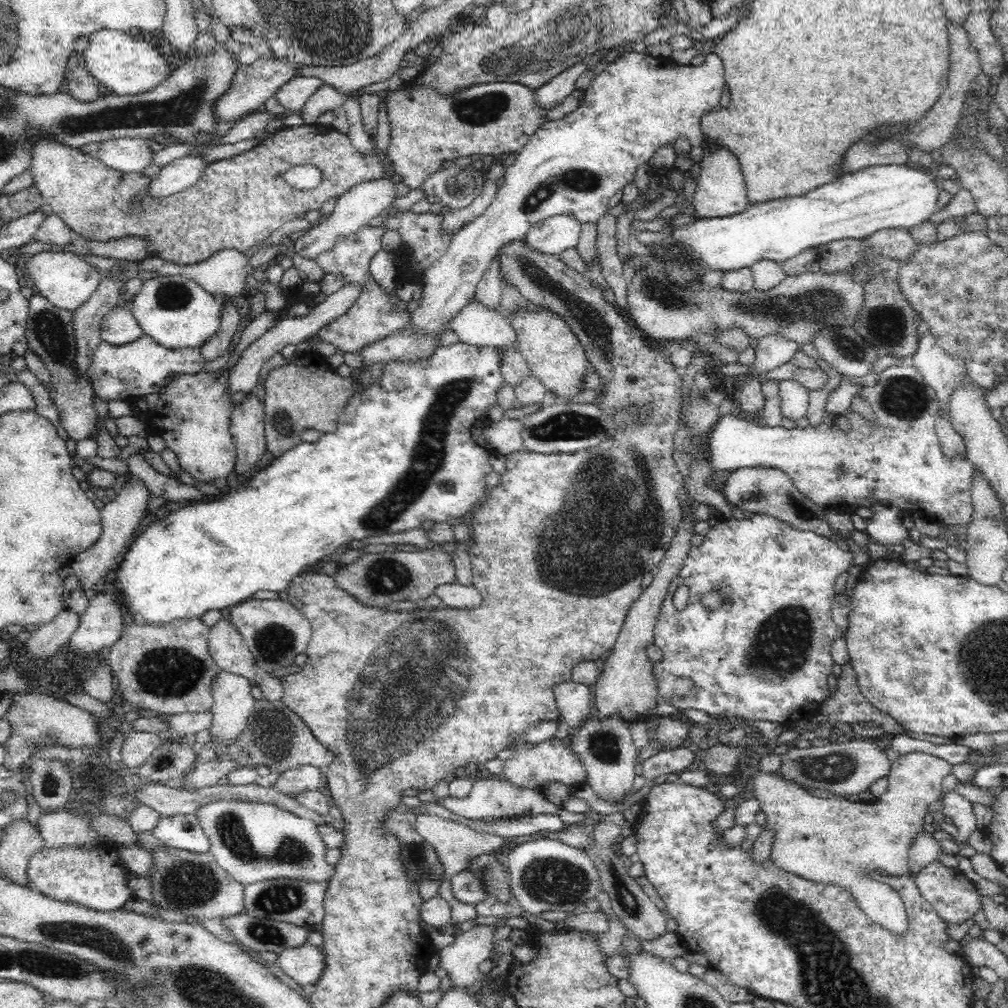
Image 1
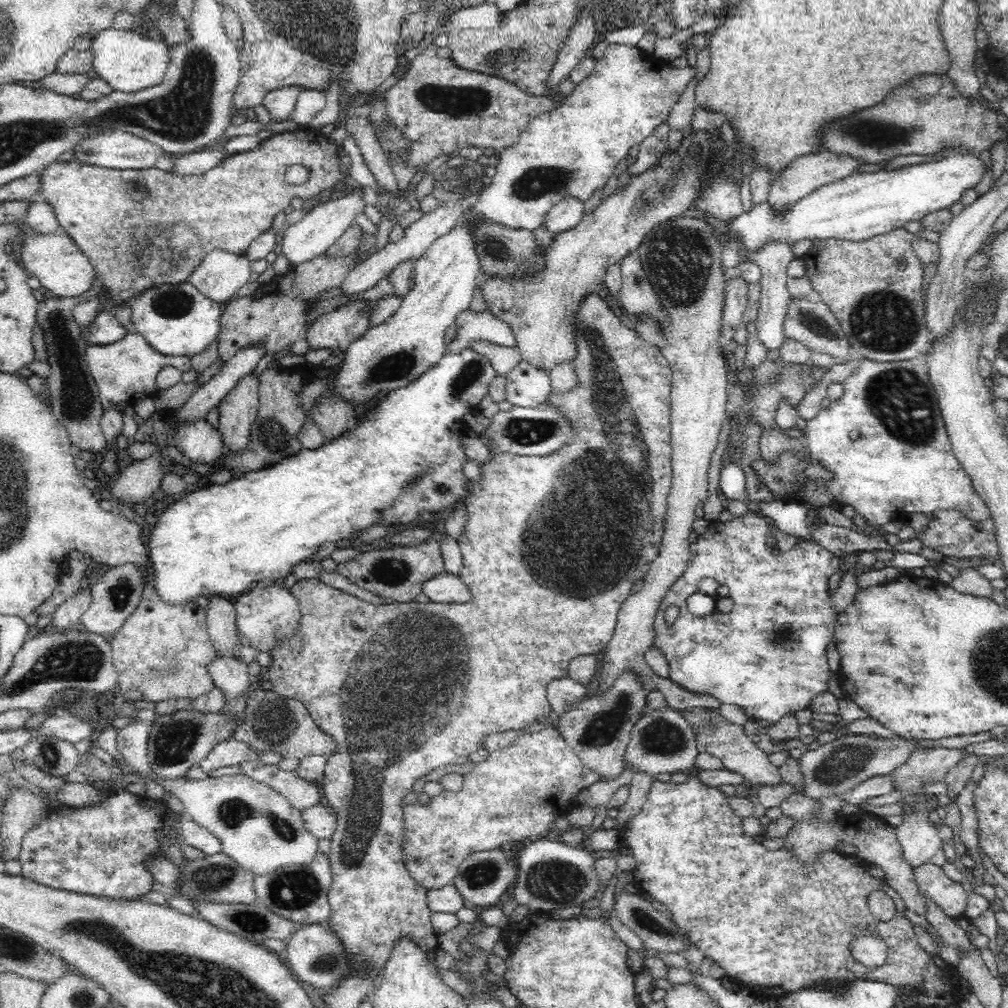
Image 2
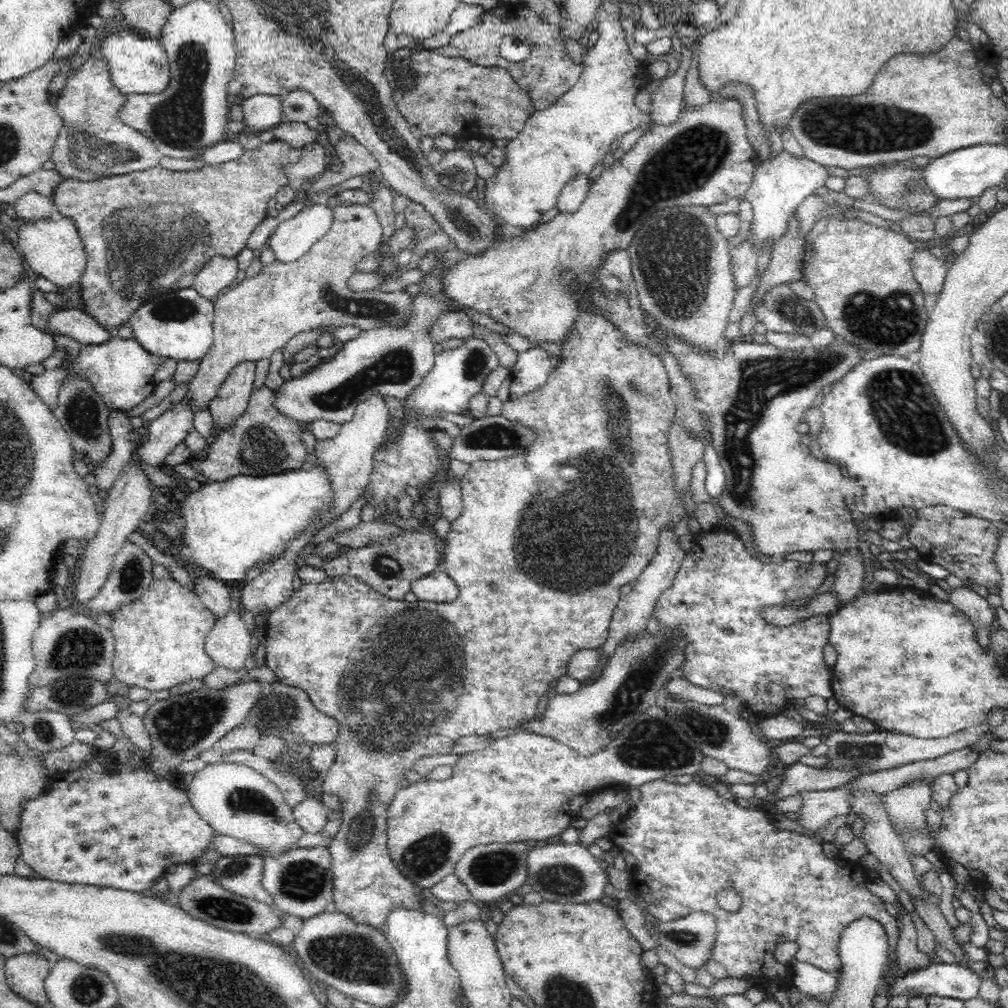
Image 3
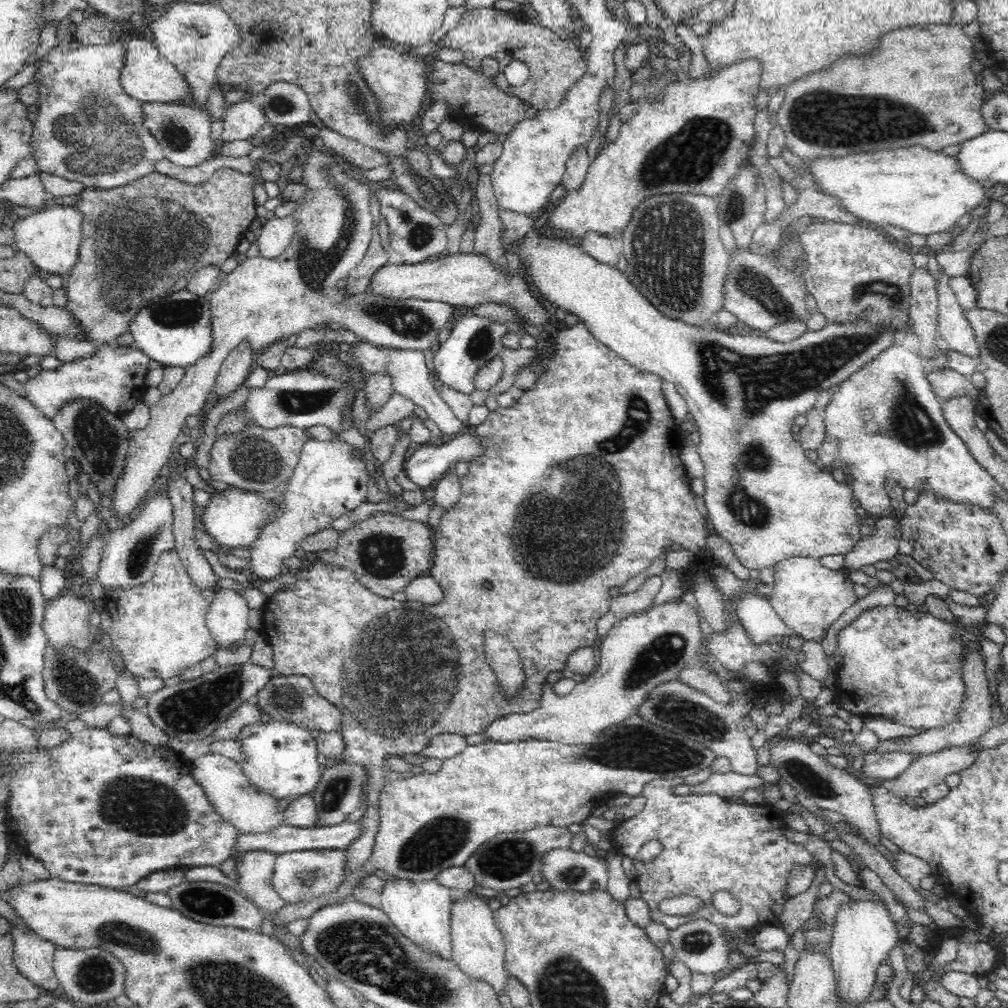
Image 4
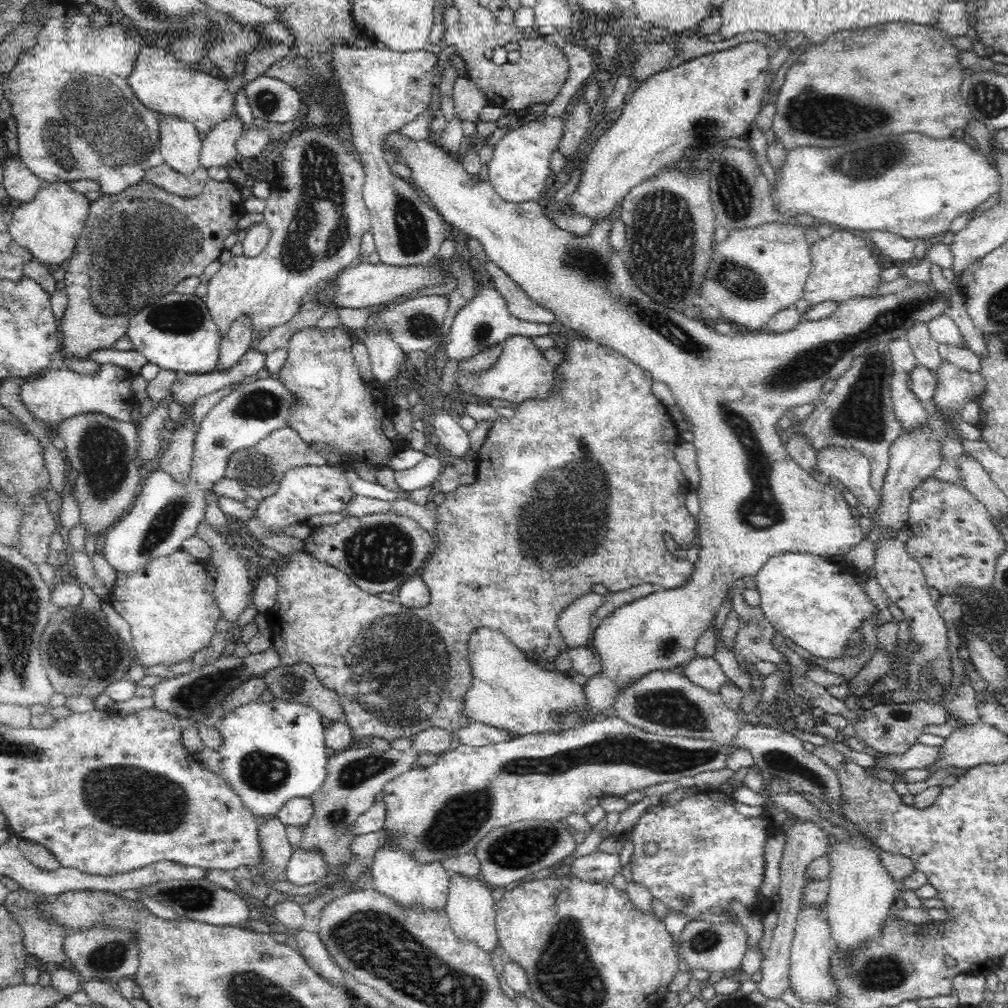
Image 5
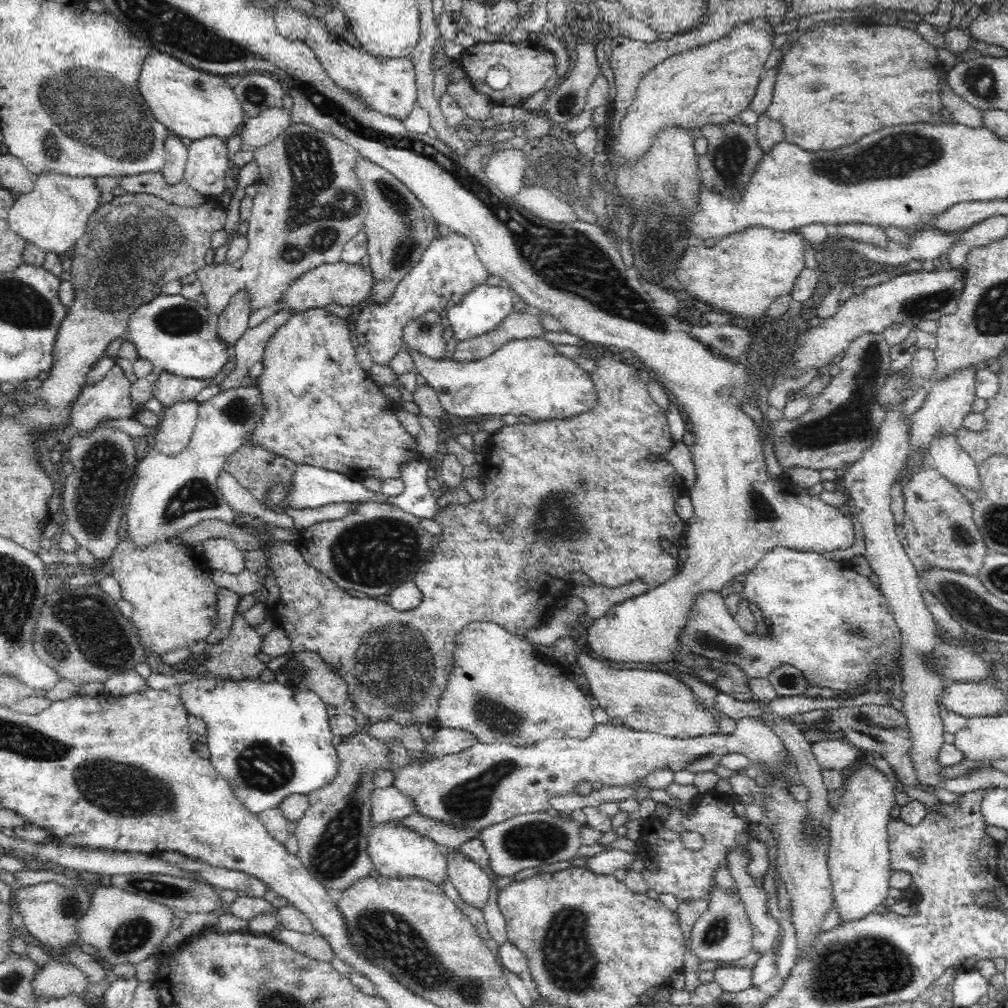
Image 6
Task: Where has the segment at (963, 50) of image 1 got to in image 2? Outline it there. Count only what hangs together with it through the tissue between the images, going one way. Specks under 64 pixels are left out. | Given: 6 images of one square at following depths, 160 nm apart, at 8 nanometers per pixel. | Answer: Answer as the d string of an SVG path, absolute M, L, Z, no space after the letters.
M830 151L820 152L820 154L810 154L810 156L802 156L798 160L794 160L792 166L785 168L782 174L774 176L772 184L770 184L770 193L768 194L768 204L771 204L773 210L786 210L790 204L798 202L799 199L805 198L808 194L814 192L824 186L847 178L853 173L856 173L859 167L868 163L862 163L858 159L850 158L850 155L838 155L837 153L830 153Z

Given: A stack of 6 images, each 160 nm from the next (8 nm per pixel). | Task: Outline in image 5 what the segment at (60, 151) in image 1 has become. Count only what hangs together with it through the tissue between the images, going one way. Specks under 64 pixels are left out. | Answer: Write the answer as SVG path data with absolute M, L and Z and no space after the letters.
M228 178L224 181L208 180L203 192L191 198L174 195L142 180L122 193L116 195L103 194L97 200L90 202L85 225L79 234L74 255L70 258L70 265L65 272L65 279L63 280L65 283L64 292L68 297L68 306L60 326L60 340L63 344L62 354L65 357L86 359L88 352L94 352L94 350L100 350L100 348L112 348L118 338L122 338L127 334L130 319L134 318L134 315L138 314L138 311L142 310L143 306L148 306L152 298L157 300L158 297L165 297L168 292L174 292L176 285L189 276L200 276L206 270L206 267L219 260L223 251L226 250L224 241L228 236L239 230L238 221L246 214L244 202L240 188Z

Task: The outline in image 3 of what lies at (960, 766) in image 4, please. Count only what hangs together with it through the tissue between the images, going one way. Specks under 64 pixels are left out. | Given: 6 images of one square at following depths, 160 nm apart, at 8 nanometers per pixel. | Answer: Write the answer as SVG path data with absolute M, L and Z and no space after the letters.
M922 776L920 781L904 785L883 795L885 809L894 832L900 838L910 856L925 856L931 850L927 840L926 812L930 809L930 781Z

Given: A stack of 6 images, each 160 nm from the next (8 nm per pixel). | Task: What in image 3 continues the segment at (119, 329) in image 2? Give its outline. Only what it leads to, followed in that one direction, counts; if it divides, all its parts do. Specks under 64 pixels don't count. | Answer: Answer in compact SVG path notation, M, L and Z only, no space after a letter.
M76 309L53 310L49 316L49 333L61 334L82 345L101 345L112 338L111 331L103 328L89 314Z

